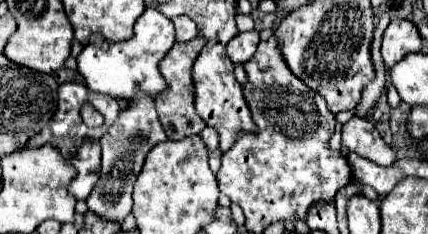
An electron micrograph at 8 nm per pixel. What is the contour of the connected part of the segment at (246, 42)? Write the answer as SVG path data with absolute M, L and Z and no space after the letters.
M245 31L245 33L237 33L229 43L227 43L227 53L231 57L233 63L247 63L259 43L259 31Z

